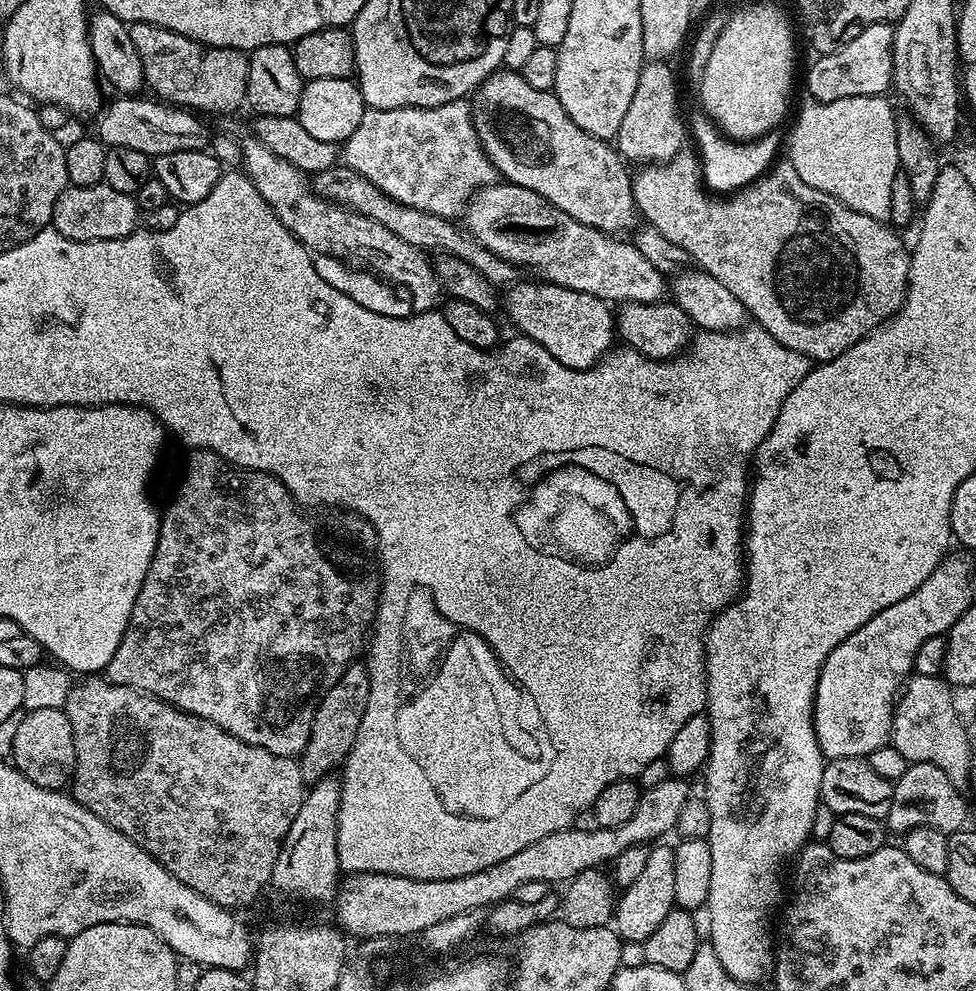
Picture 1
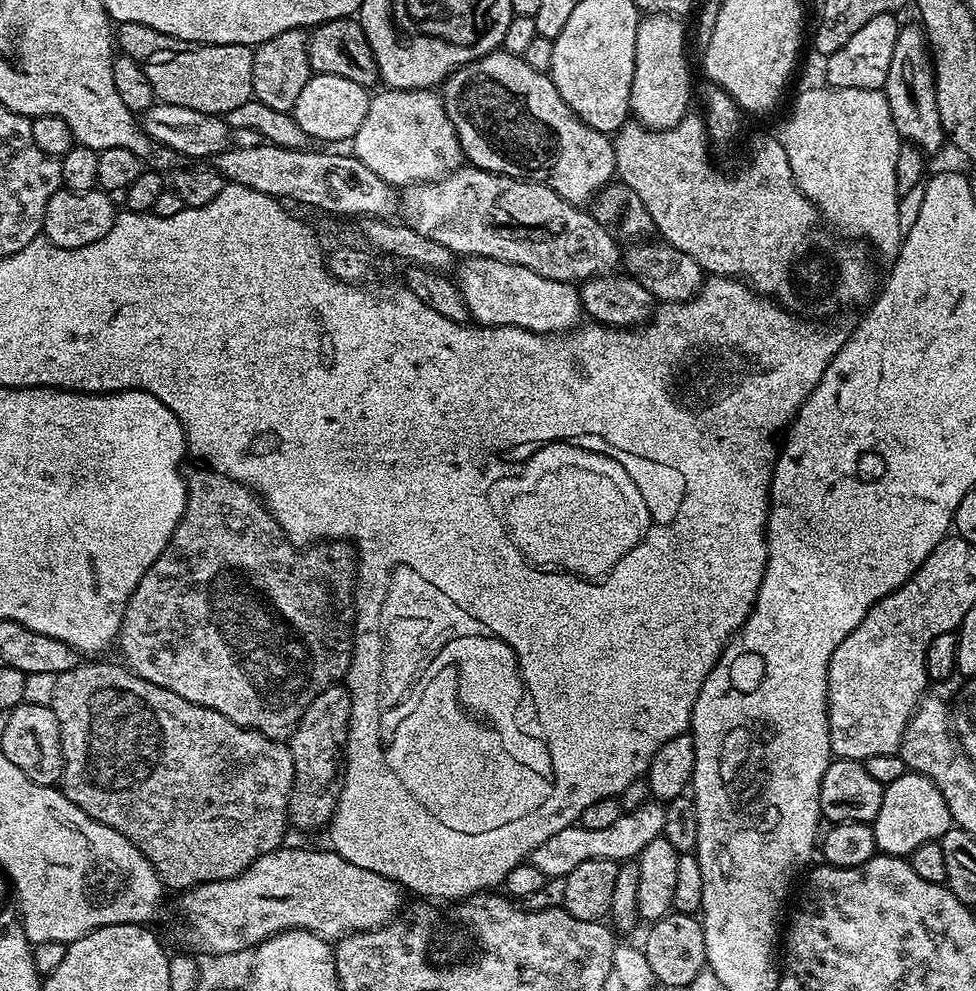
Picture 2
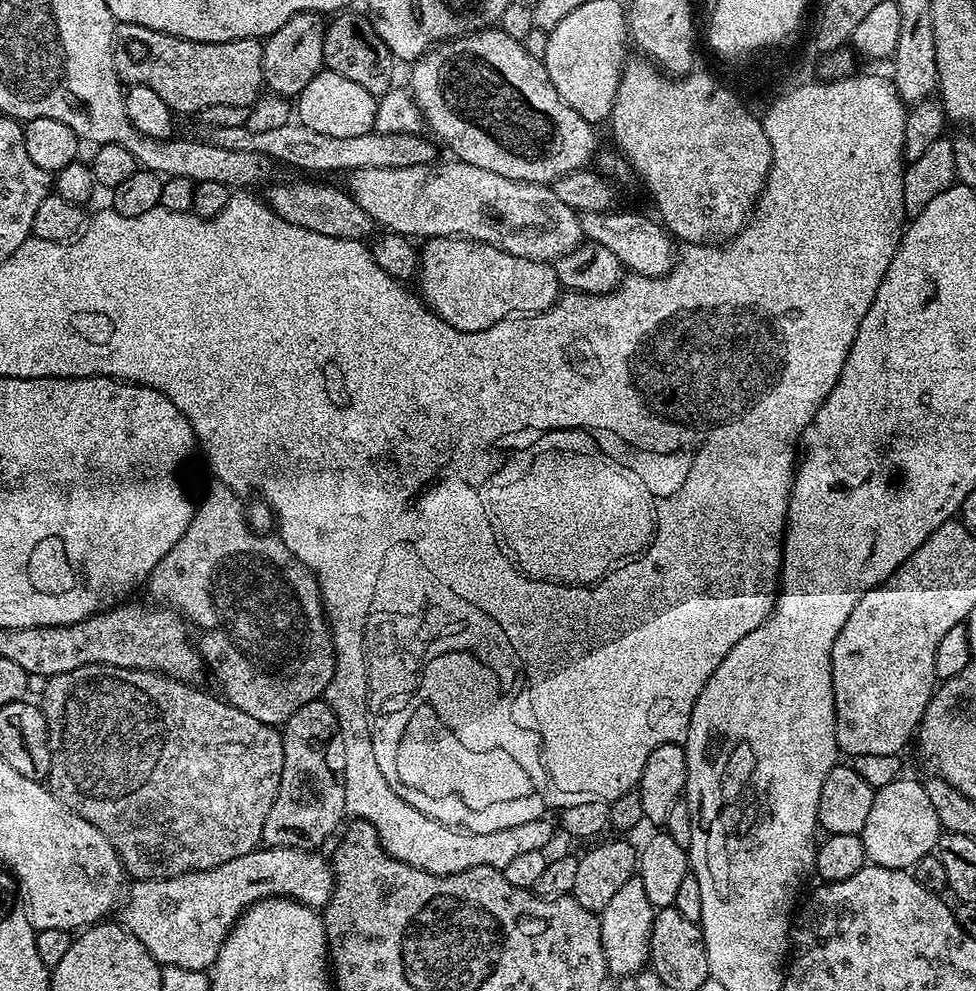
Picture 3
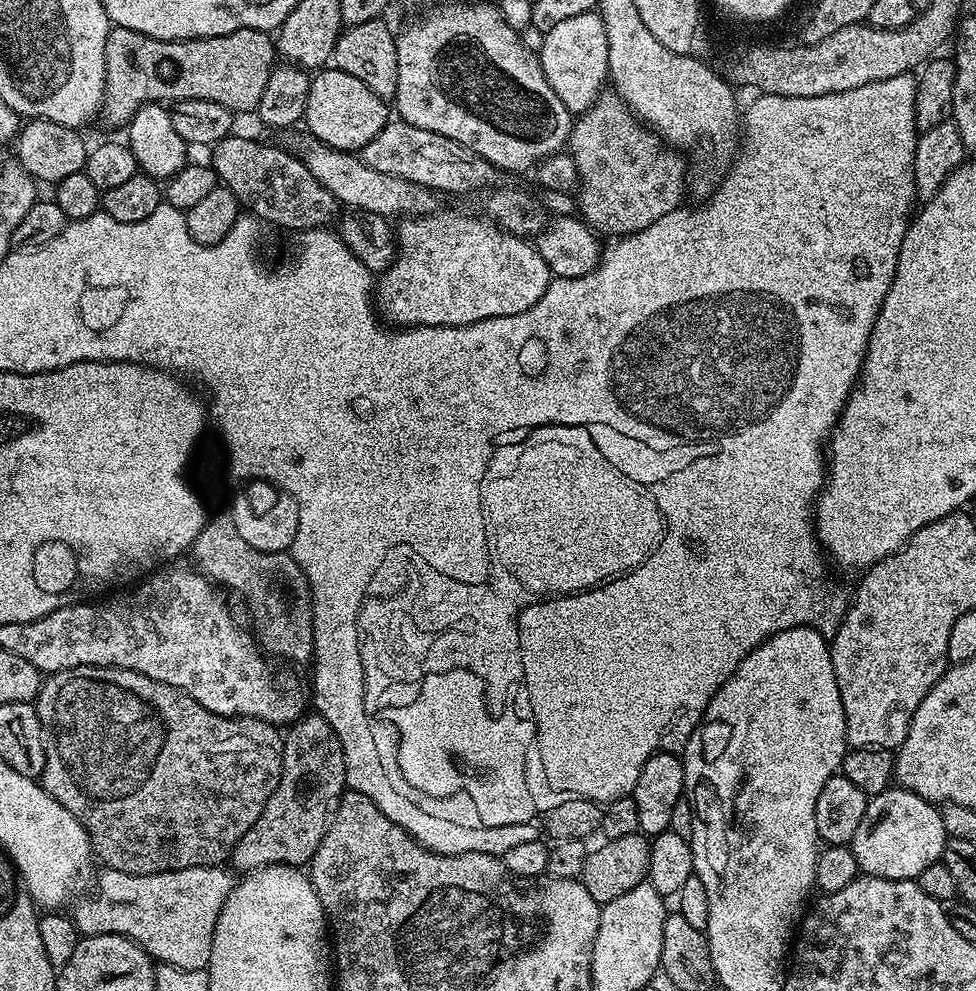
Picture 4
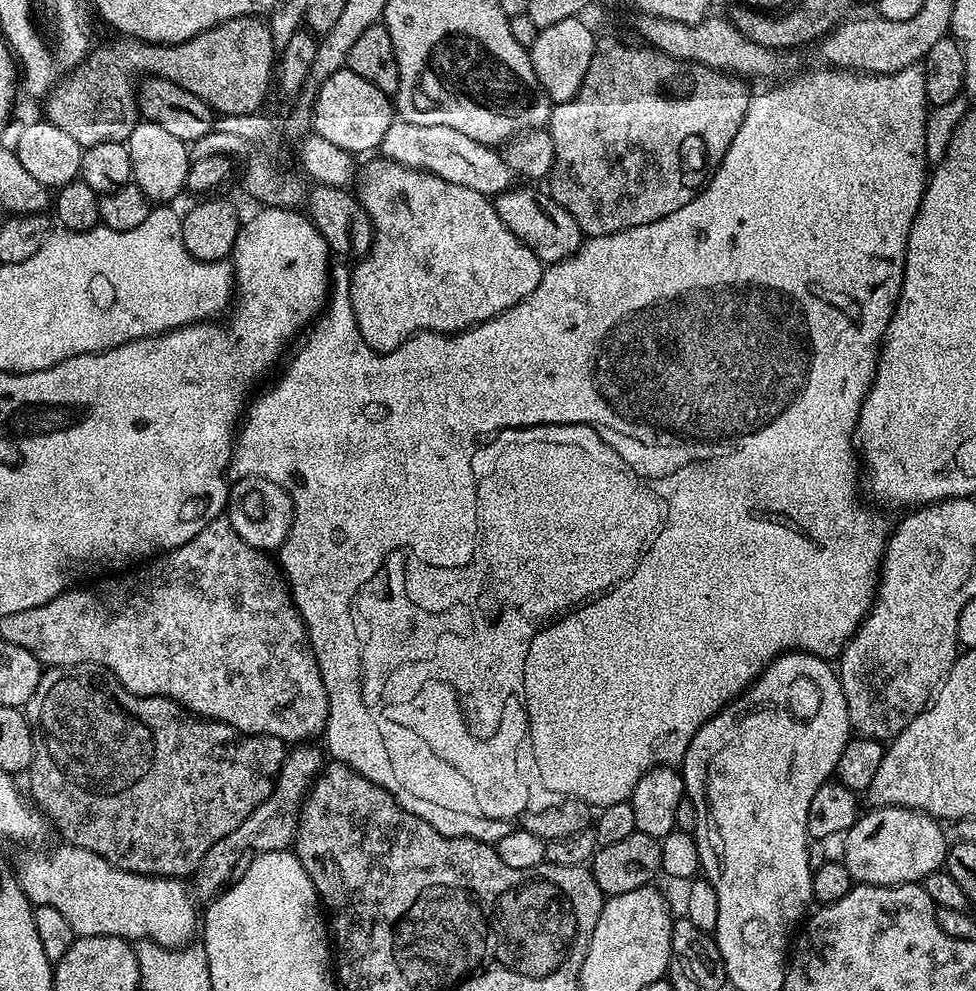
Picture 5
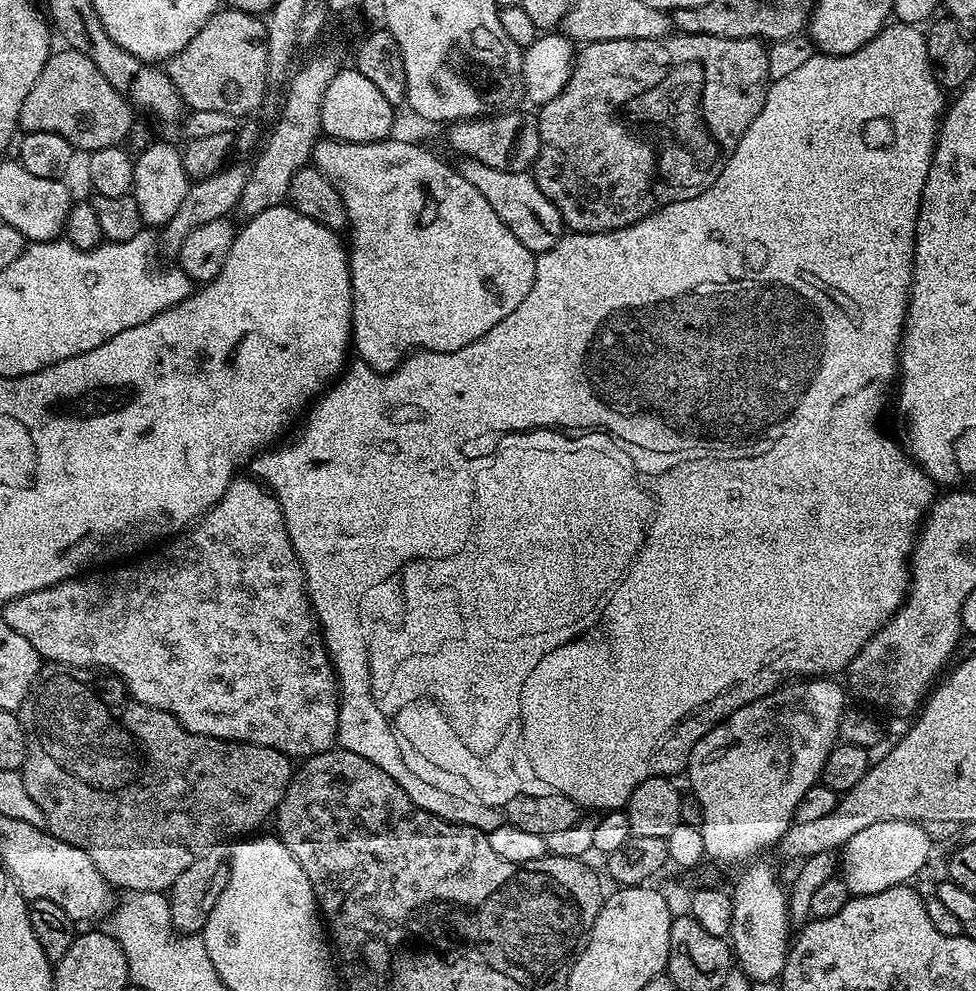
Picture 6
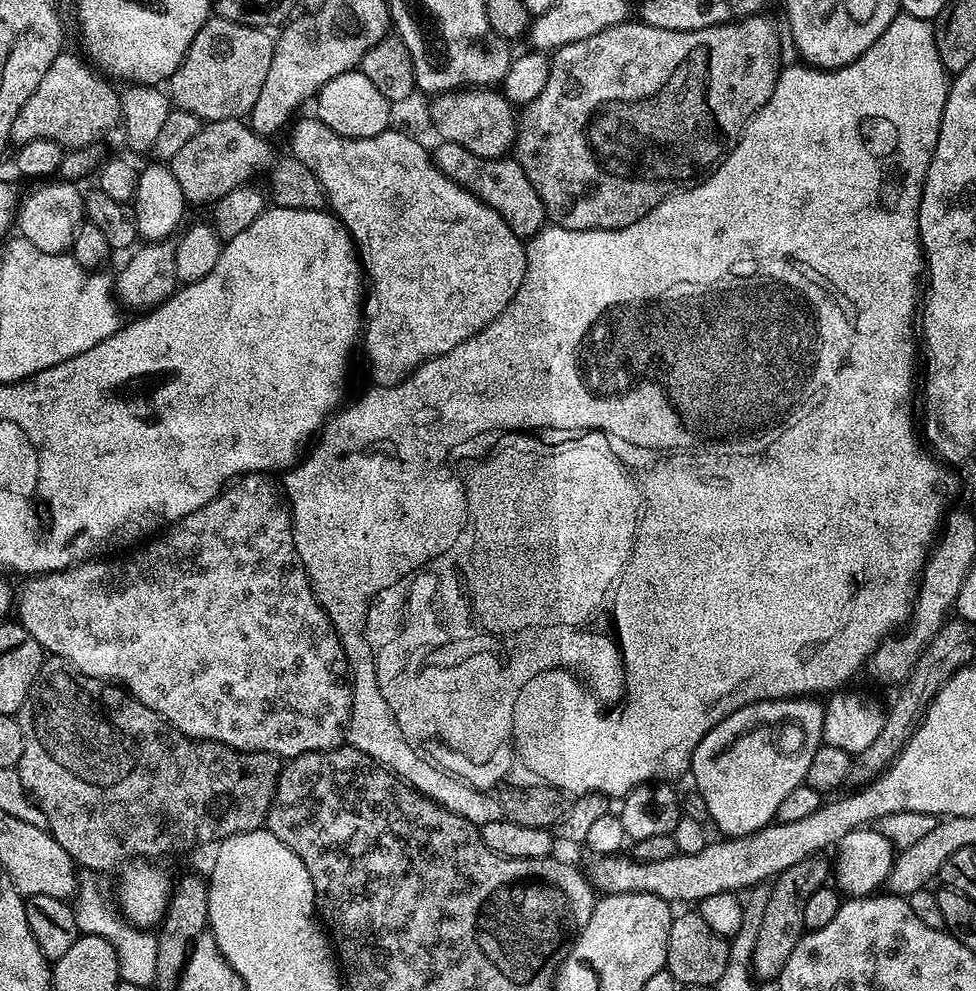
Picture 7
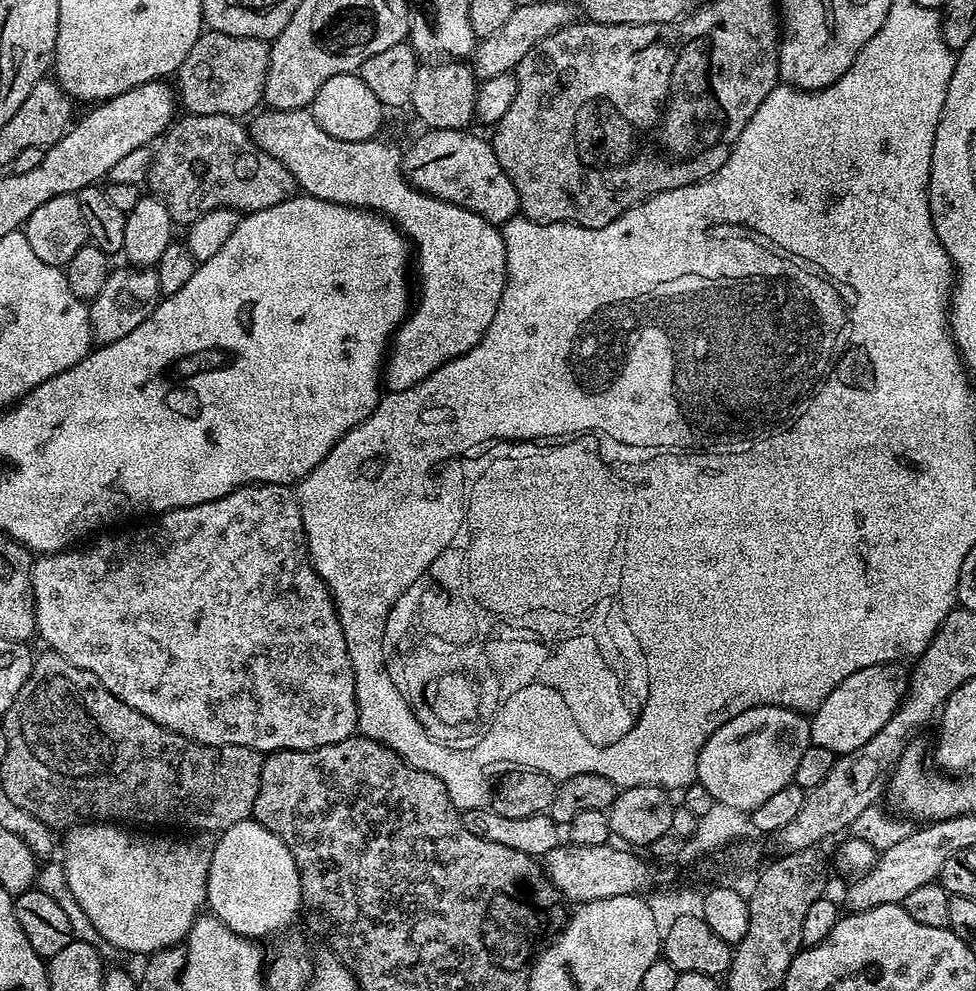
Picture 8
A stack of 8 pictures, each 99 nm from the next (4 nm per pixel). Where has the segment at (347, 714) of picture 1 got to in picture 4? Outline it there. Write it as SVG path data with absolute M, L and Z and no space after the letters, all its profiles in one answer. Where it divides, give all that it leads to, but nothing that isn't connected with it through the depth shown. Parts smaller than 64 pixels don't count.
M305 714L283 733L282 739L282 774L278 786L270 794L262 814L258 814L258 822L232 848L230 864L240 874L268 864L307 865L346 790L344 755L326 718Z

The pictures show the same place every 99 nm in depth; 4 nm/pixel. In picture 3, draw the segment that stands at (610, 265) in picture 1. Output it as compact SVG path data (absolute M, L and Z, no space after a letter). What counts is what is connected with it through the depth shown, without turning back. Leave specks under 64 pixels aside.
M436 162L405 168L359 168L347 177L346 191L381 229L409 238L458 236L501 248L518 258L545 262L555 262L570 254L585 239L578 213L566 206L566 202L562 202L562 198L558 198L549 185L502 178L502 174L490 174L490 170L478 170L478 166L451 163L441 168Z

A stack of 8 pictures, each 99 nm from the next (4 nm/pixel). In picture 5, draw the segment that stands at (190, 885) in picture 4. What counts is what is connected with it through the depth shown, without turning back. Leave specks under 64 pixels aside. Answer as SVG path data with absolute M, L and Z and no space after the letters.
M67 842L59 845L61 848L57 852L40 852L37 856L28 856L21 862L20 868L18 864L18 879L20 888L28 899L36 906L54 906L54 910L58 910L58 914L62 914L62 918L66 918L66 922L70 922L73 933L77 937L81 936L120 936L129 942L139 942L142 940L153 940L155 944L160 944L164 948L183 948L191 945L192 940L198 936L198 901L189 885L183 879L173 878L171 876L143 876L142 874L134 874L133 872L124 872L121 868L116 868L110 862L106 862L106 858L102 858L98 854L94 854L85 848L76 848L73 844Z

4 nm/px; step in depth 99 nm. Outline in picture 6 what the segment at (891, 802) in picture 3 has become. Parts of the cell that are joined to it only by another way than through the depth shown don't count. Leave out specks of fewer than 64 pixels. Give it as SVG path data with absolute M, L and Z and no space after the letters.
M895 820L894 822L874 822L874 826L866 826L859 834L854 834L844 843L839 853L839 875L846 882L846 890L852 896L869 896L882 890L898 888L909 883L911 876L916 876L928 864L932 856L932 840L928 837L927 827L910 820Z

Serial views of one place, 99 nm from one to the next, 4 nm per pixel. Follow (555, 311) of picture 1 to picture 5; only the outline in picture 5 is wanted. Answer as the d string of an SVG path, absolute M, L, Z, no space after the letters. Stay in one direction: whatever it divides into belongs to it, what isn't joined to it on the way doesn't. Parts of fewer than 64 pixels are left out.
M385 158L377 159L370 161L365 168L363 165L358 172L358 185L360 184L358 199L366 210L374 230L372 249L357 263L360 265L356 269L353 267L350 272L352 277L350 302L354 306L354 316L362 338L366 338L366 342L373 350L393 352L398 346L405 344L409 336L414 336L418 332L442 332L445 334L465 332L468 328L475 328L477 324L484 324L487 320L493 320L498 314L510 310L518 302L525 300L534 290L534 286L538 286L545 265L540 263L534 250L530 250L530 246L526 246L514 234L510 234L506 222L502 222L502 218L498 218L498 210L489 197L467 186L458 186L457 183L448 182L445 178L436 177L433 173L424 172L422 169L400 165L396 161Z

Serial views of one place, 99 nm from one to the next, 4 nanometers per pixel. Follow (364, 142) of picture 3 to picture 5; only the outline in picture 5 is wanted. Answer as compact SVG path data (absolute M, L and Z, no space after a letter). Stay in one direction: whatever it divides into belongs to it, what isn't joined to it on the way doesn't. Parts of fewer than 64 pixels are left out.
M402 119L394 120L379 151L387 160L433 173L436 177L445 178L458 186L467 186L489 198L508 191L514 182L512 171L497 149L478 143L450 126L418 126Z

